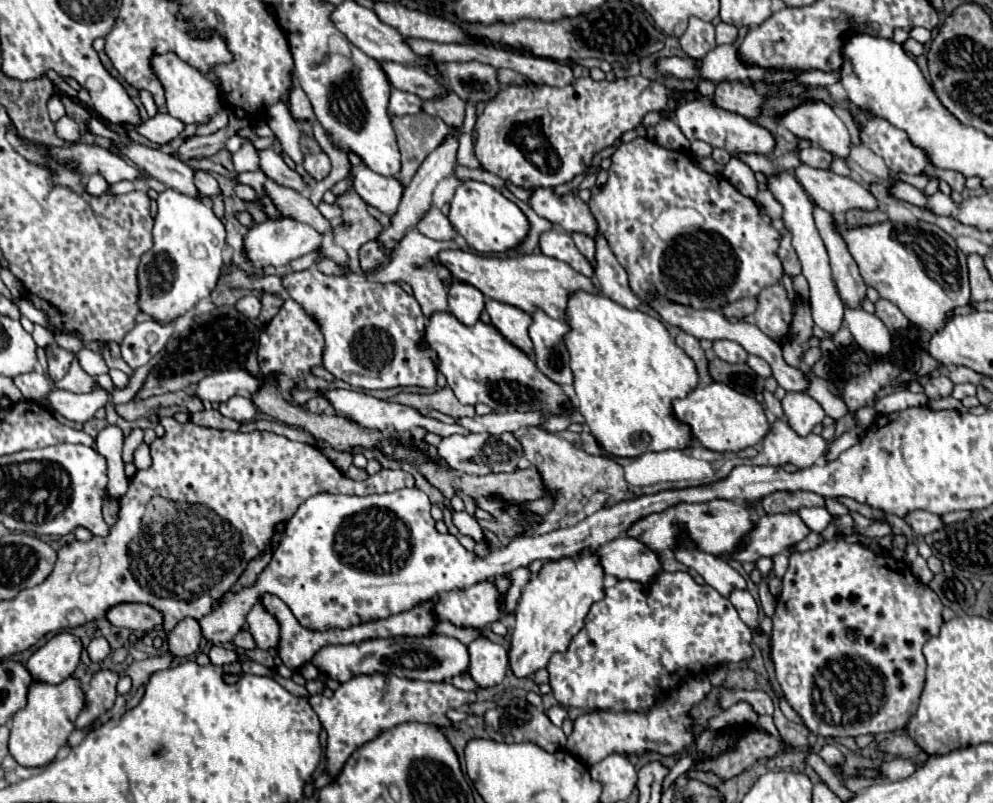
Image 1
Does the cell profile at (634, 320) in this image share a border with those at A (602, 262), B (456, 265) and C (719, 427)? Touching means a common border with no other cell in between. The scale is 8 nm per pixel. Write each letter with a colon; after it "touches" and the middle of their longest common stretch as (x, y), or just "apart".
A: touches (617, 302)
B: touches (574, 293)
C: touches (680, 419)

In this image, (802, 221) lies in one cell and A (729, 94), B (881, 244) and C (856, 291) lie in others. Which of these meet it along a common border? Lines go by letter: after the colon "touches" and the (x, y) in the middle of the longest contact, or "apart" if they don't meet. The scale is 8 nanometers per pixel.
A: apart
B: apart
C: touches (824, 246)

